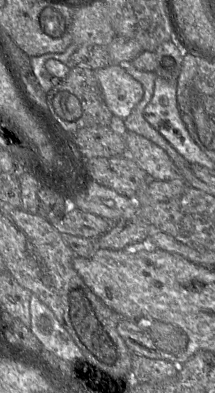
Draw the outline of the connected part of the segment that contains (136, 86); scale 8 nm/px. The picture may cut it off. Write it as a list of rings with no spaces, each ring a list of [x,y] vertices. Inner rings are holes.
[[[109,64],[94,72],[109,110],[114,116],[127,118],[143,98],[142,84],[123,65]]]

